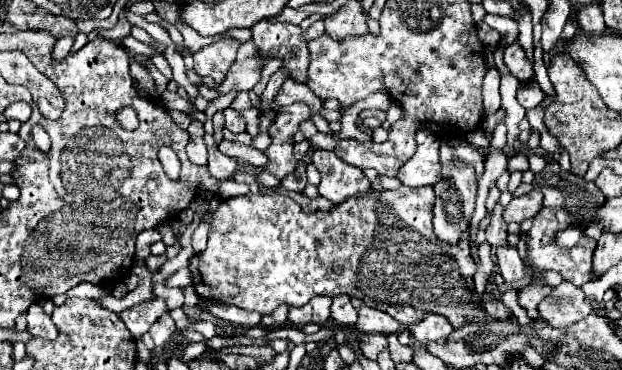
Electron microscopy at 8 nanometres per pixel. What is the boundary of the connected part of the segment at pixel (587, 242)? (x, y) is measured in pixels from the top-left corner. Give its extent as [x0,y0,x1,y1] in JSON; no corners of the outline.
[526,209,596,287]

